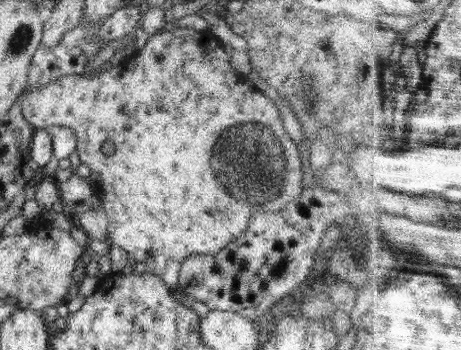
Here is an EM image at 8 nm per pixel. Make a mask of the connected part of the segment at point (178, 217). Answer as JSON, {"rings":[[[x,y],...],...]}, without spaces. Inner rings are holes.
{"rings":[[[179,26],[171,31],[158,31],[151,35],[141,50],[124,58],[124,62],[111,70],[103,70],[93,77],[84,75],[69,75],[57,78],[47,85],[33,87],[23,97],[21,102],[24,119],[36,129],[47,126],[64,126],[75,131],[77,137],[77,154],[80,162],[86,164],[91,172],[99,173],[101,182],[96,183],[98,195],[103,197],[101,206],[109,218],[109,245],[123,248],[129,252],[136,262],[143,262],[149,273],[156,274],[169,287],[178,284],[178,274],[182,268],[183,260],[191,255],[215,254],[224,249],[231,241],[239,238],[250,223],[249,218],[258,210],[275,211],[285,206],[286,202],[297,200],[302,192],[301,156],[294,141],[283,128],[283,119],[275,106],[275,102],[263,95],[255,87],[249,86],[244,76],[238,74],[231,65],[231,54],[223,49],[222,42],[217,39],[209,29],[196,31],[193,28]],[[105,142],[113,142],[115,150],[113,155],[105,155],[101,146]]]}

